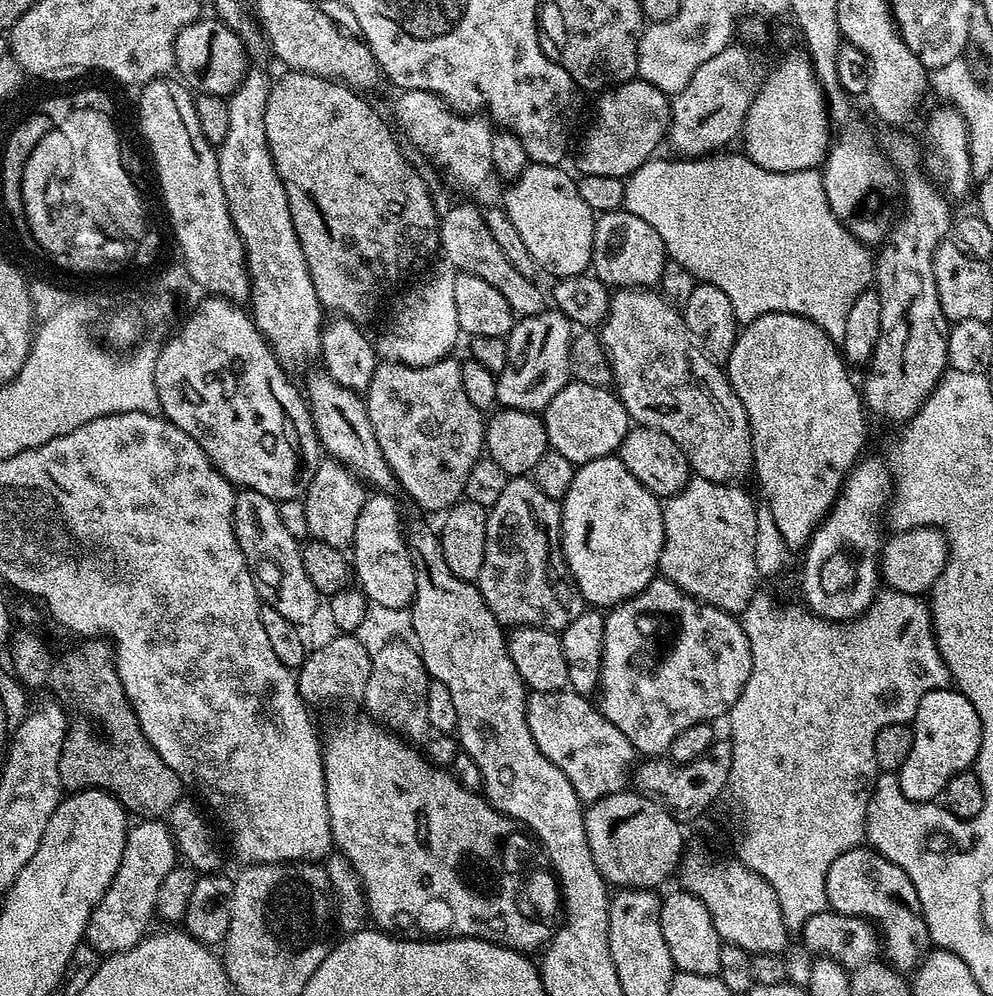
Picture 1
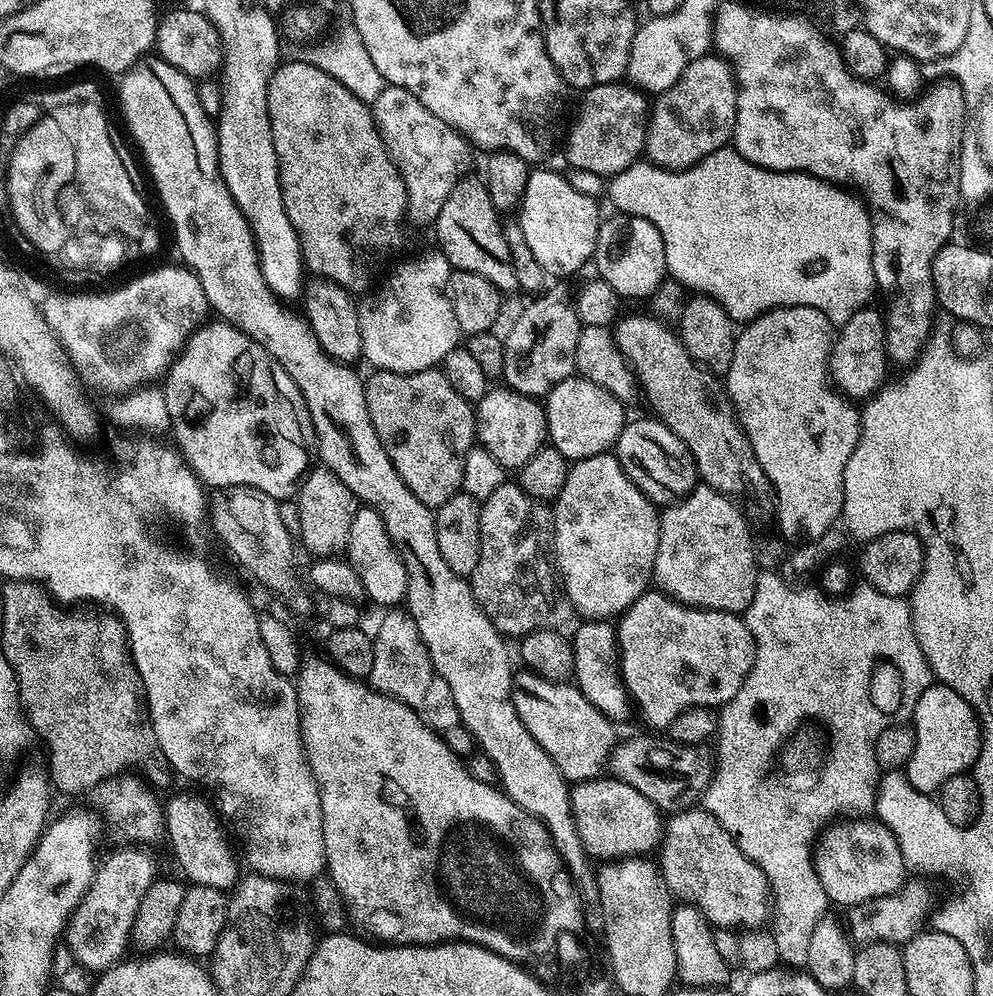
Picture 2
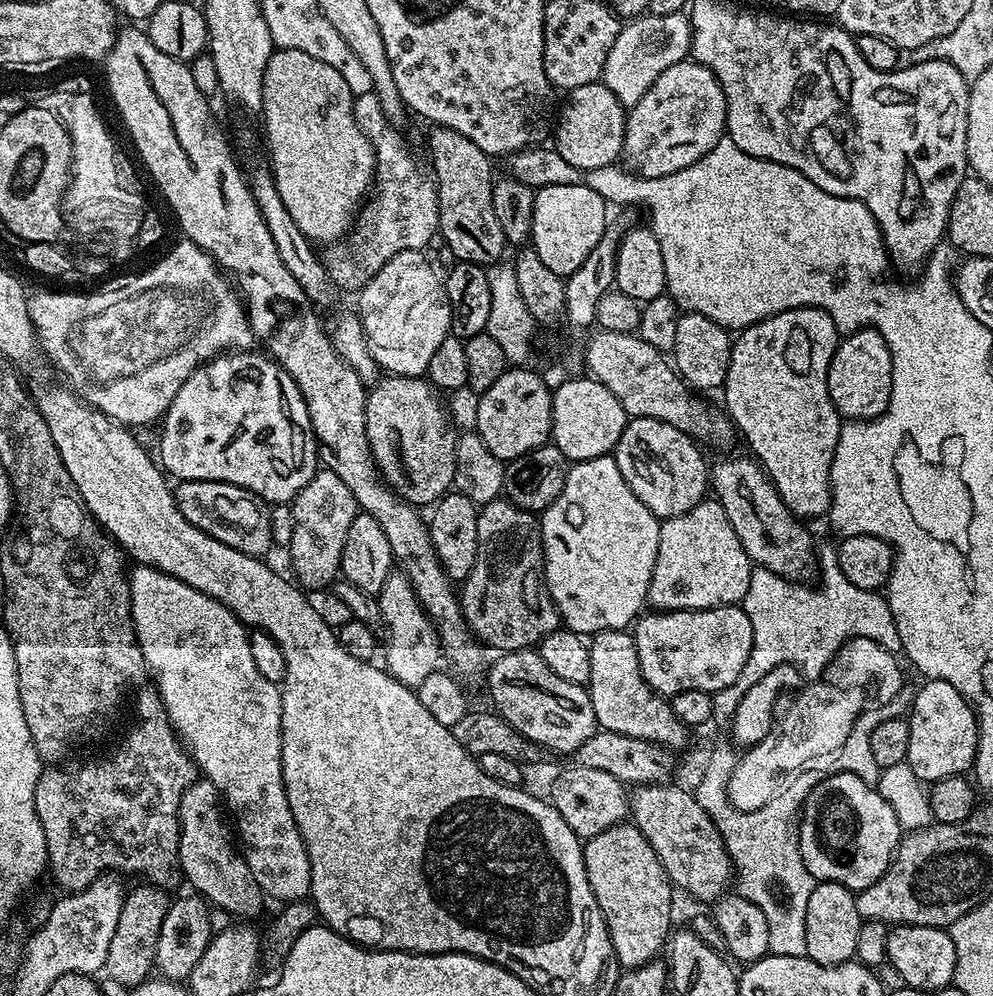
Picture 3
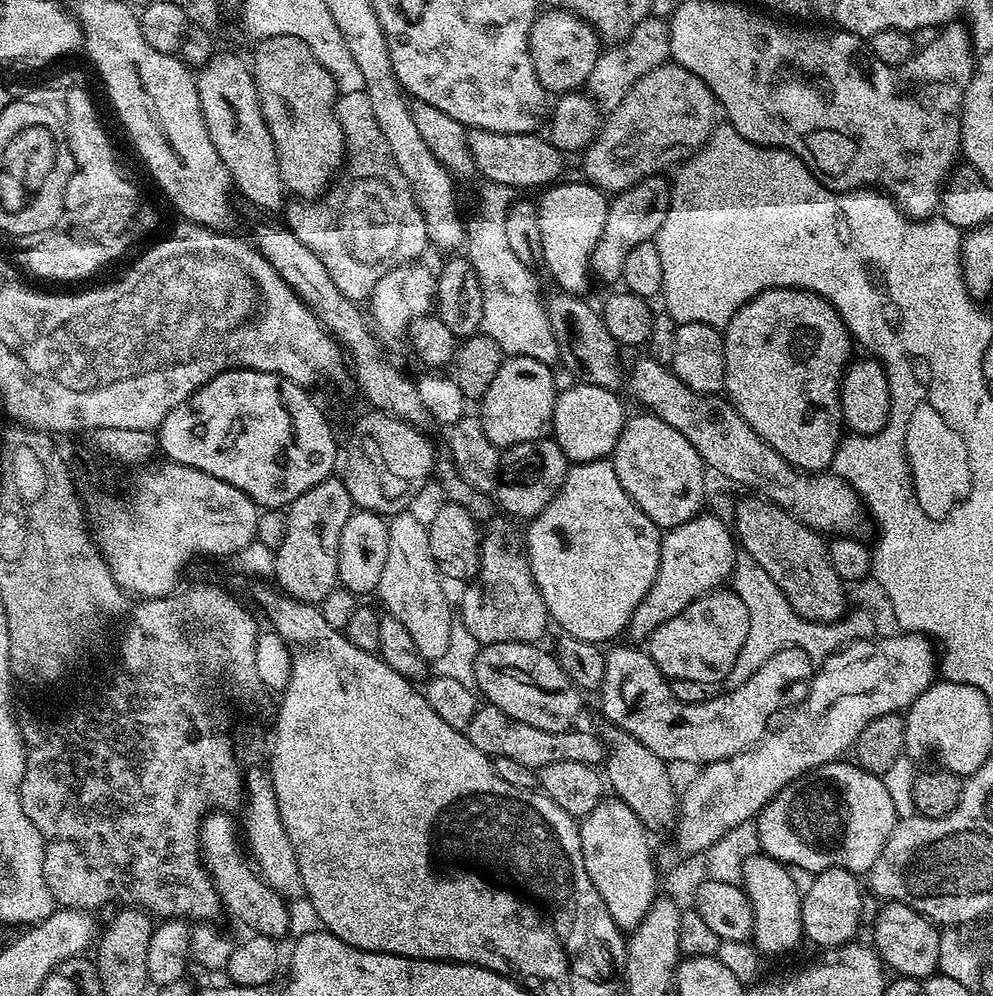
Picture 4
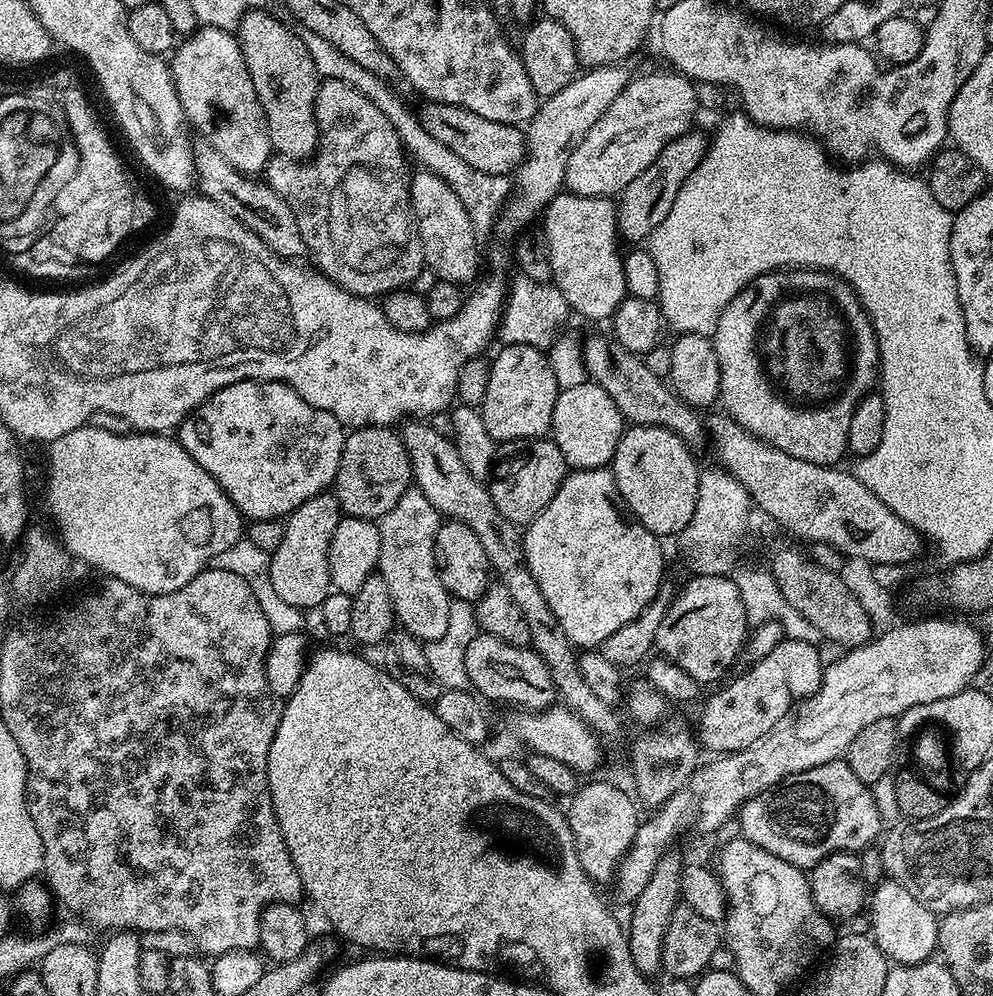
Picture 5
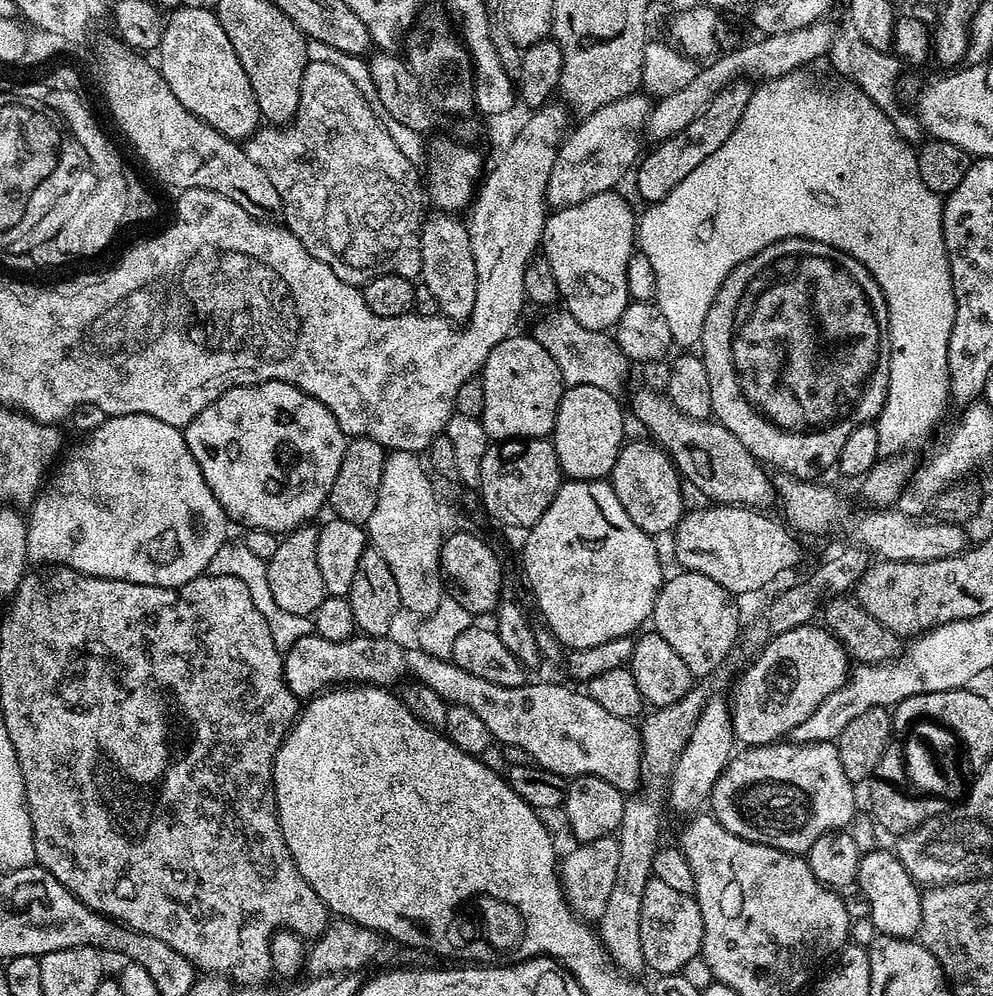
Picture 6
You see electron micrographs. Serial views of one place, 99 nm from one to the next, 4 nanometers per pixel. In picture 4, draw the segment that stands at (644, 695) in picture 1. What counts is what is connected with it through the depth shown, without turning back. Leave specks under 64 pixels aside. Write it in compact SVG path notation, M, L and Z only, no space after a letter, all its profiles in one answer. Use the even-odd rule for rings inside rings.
M707 592L702 598L690 602L682 614L670 618L670 622L662 622L662 626L658 626L658 630L654 630L654 634L648 637L646 651L656 663L656 669L669 681L693 680L705 686L719 685L730 674L734 658L738 658L738 650L742 650L742 642L746 642L746 630L750 630L750 614L736 592Z

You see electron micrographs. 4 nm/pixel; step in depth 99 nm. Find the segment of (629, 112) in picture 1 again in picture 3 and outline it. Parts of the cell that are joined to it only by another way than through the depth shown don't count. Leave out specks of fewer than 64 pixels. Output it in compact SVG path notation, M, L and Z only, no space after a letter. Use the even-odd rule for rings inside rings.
M601 81L573 88L567 96L559 109L552 134L556 152L581 172L615 163L623 155L624 149L627 120L624 105Z

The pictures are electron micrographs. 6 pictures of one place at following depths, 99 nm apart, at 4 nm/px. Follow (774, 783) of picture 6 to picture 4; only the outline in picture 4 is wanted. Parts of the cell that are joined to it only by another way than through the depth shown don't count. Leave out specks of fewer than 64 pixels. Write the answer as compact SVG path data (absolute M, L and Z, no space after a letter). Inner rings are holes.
M833 762L812 769L803 778L787 784L768 801L767 806L754 820L760 839L760 852L763 855L771 860L779 860L785 866L801 868L813 874L831 868L850 870L857 874L871 872L898 819L894 801L891 800L890 790L886 790L881 777L870 774L855 762L842 763L844 762Z

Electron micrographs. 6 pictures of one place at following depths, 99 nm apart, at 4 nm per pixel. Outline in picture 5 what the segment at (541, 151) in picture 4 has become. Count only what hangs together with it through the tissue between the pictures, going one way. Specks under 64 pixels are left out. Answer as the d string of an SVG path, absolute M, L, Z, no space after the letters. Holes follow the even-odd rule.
M421 103L418 117L426 132L442 142L449 150L454 150L459 158L469 166L474 166L483 173L504 175L515 173L526 155L526 136L515 124L490 122L490 118L482 118L482 114L474 114L474 110L466 110L453 104Z

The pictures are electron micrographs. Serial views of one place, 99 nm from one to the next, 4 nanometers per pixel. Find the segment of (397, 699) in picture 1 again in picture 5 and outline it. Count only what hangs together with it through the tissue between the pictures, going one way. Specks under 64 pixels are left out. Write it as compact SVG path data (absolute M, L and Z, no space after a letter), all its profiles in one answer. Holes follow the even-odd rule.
M409 487L395 506L380 517L380 563L378 574L390 586L390 598L399 627L409 632L415 640L427 642L446 634L452 600L442 586L436 568L434 542L442 523L439 512L426 502L426 494Z

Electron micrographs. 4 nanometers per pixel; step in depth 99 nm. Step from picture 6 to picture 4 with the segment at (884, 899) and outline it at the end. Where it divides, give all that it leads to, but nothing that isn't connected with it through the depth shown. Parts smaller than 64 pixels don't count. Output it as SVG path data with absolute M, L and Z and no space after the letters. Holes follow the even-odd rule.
M885 903L877 914L876 923L871 926L870 933L873 940L871 943L879 952L881 961L901 977L921 980L937 971L941 929L922 914L918 914L918 910L905 904Z

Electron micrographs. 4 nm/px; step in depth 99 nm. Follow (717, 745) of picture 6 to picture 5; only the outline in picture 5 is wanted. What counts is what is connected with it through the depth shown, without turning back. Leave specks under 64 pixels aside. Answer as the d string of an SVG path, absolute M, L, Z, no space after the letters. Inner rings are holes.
M669 851L654 866L654 874L650 874L650 882L646 882L646 890L638 894L638 898L631 905L632 917L629 918L626 935L630 958L639 972L653 974L662 968L662 946L664 945L664 930L672 923L672 912L681 903L680 876L683 874L685 861L681 853Z

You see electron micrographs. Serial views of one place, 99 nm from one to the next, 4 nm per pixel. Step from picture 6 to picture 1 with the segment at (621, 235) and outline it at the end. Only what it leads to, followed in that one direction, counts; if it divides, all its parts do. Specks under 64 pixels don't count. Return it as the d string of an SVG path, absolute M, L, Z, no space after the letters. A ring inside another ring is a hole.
M529 163L520 179L507 185L508 193L502 201L504 213L510 218L510 222L514 222L514 230L522 234L522 242L526 242L526 250L530 250L537 269L544 271L545 268L552 278L583 276L589 271L592 263L596 216L590 210L590 206L586 206L579 183L575 179L571 180L564 170L563 167L551 164Z

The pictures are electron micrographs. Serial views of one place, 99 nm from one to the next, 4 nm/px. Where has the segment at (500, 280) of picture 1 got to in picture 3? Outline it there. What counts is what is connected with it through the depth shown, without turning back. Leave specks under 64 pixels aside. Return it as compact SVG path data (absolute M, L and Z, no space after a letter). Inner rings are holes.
M436 126L431 131L428 150L432 154L436 196L440 200L439 235L444 235L457 261L481 266L495 265L506 249L506 241L502 226L498 226L498 214L494 214L493 161L478 150L478 146L474 146L466 134L458 134L458 130Z

